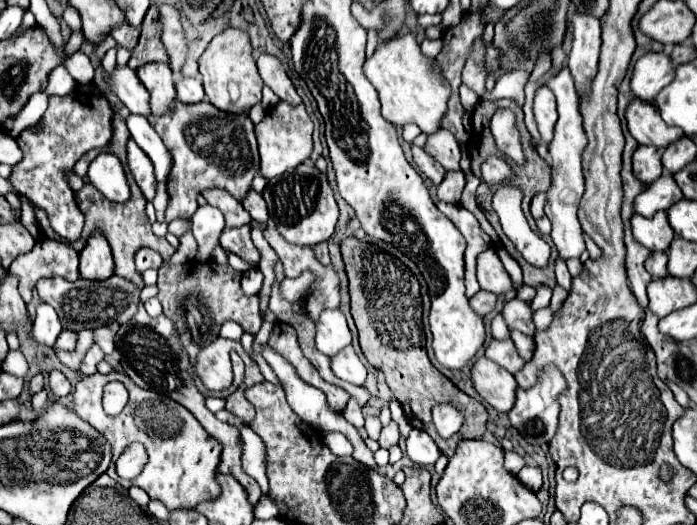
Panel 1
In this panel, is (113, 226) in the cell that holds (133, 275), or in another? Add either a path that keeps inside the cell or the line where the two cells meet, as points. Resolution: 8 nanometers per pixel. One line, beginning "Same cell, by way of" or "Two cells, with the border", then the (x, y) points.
Same cell, by way of (125, 267)

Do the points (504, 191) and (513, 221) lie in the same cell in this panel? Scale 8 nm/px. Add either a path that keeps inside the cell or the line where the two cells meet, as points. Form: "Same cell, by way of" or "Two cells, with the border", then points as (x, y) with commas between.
Same cell, by way of (509, 206)

